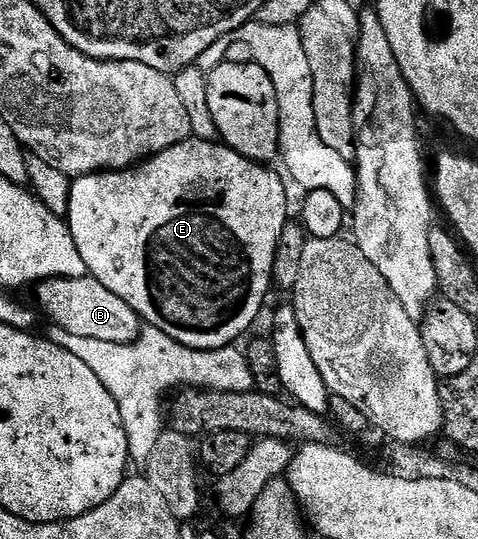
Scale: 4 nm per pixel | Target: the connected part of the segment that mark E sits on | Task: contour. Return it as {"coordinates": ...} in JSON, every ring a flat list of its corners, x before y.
{"coordinates":[[189,139,174,147,166,147,166,151,155,153,147,161,131,169,110,169,102,173,86,173,72,181,70,203,68,204,68,233,72,236,72,245,85,265,87,276,98,279,106,291,114,291,118,299,130,303,130,307,149,326,157,328,170,339,182,343,191,349,226,349,251,327,268,297,268,289,273,288,272,268,274,267,274,251,278,247,278,235,282,235,282,227,290,220,288,213,288,193,284,190,285,178,268,169,267,164,246,159,238,151,228,145,216,141]]}

